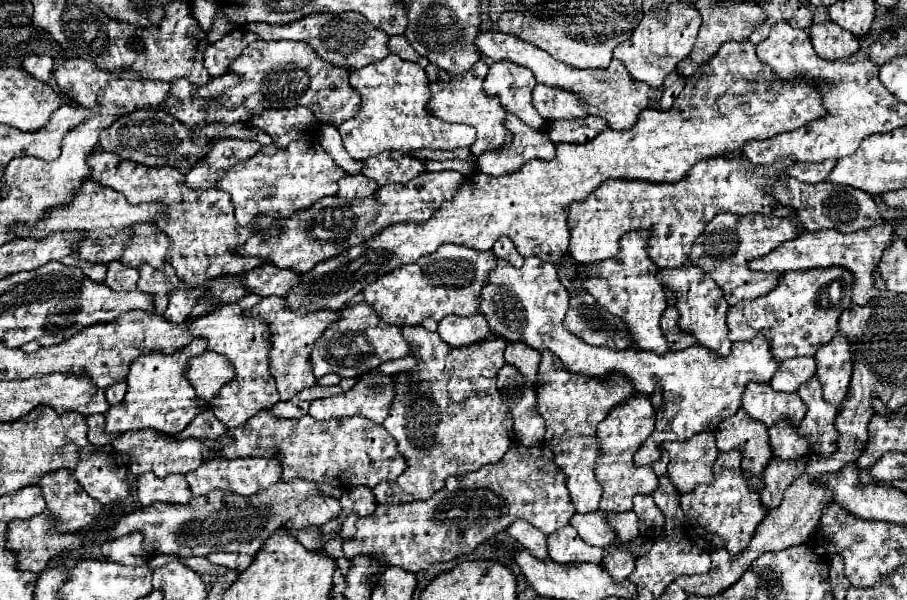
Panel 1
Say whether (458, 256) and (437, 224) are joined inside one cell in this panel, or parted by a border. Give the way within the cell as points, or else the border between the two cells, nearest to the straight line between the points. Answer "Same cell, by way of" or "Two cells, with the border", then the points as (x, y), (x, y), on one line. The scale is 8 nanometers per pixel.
Two cells, with the border (378, 279), (402, 265), (416, 263), (420, 257), (435, 253), (436, 249), (445, 244), (469, 247), (481, 252), (492, 250)

